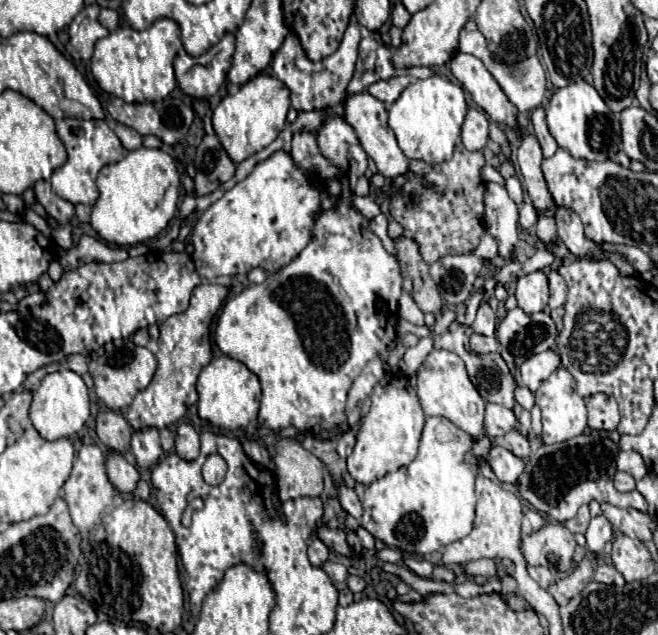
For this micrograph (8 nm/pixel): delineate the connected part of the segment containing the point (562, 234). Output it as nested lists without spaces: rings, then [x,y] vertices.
[[[559,208],[557,214],[555,214],[555,220],[557,220],[557,236],[563,240],[563,244],[575,256],[585,256],[587,254],[587,256],[595,256],[595,258],[605,258],[605,260],[615,262],[625,276],[635,274],[635,270],[629,264],[623,264],[623,260],[615,260],[615,256],[603,256],[603,252],[599,252],[599,248],[595,248],[595,242],[585,238],[581,218],[573,210]]]

